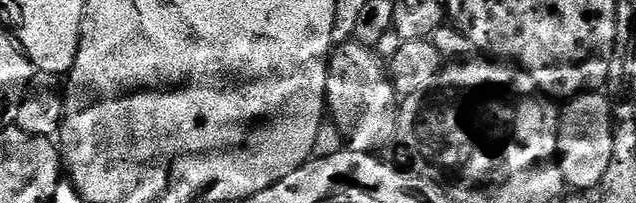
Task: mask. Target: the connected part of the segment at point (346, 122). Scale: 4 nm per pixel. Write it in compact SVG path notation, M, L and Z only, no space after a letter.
M348 42L346 44L340 44L332 51L327 61L327 106L329 109L330 119L341 130L346 147L353 152L369 152L372 154L378 153L379 147L383 143L390 141L395 135L395 122L397 119L397 97L395 94L395 87L391 85L391 78L388 69L385 67L384 61L380 59L380 56L376 52L376 49L366 48L363 44L357 44L354 42Z

